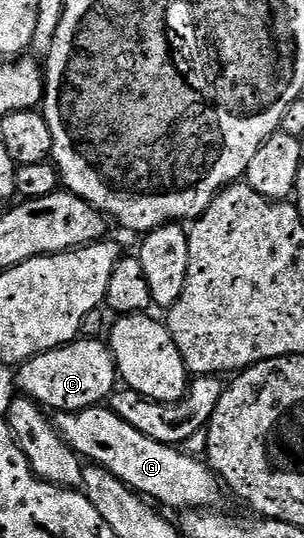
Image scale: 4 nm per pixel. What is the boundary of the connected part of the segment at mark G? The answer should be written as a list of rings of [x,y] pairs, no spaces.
[[[108,406],[60,412],[56,416],[55,426],[65,438],[65,443],[71,445],[71,449],[82,460],[107,469],[132,491],[156,501],[162,508],[213,509],[221,499],[223,484],[210,469],[208,462],[192,455],[184,455],[176,446],[143,437],[139,429],[131,429],[131,425],[110,411]]]

